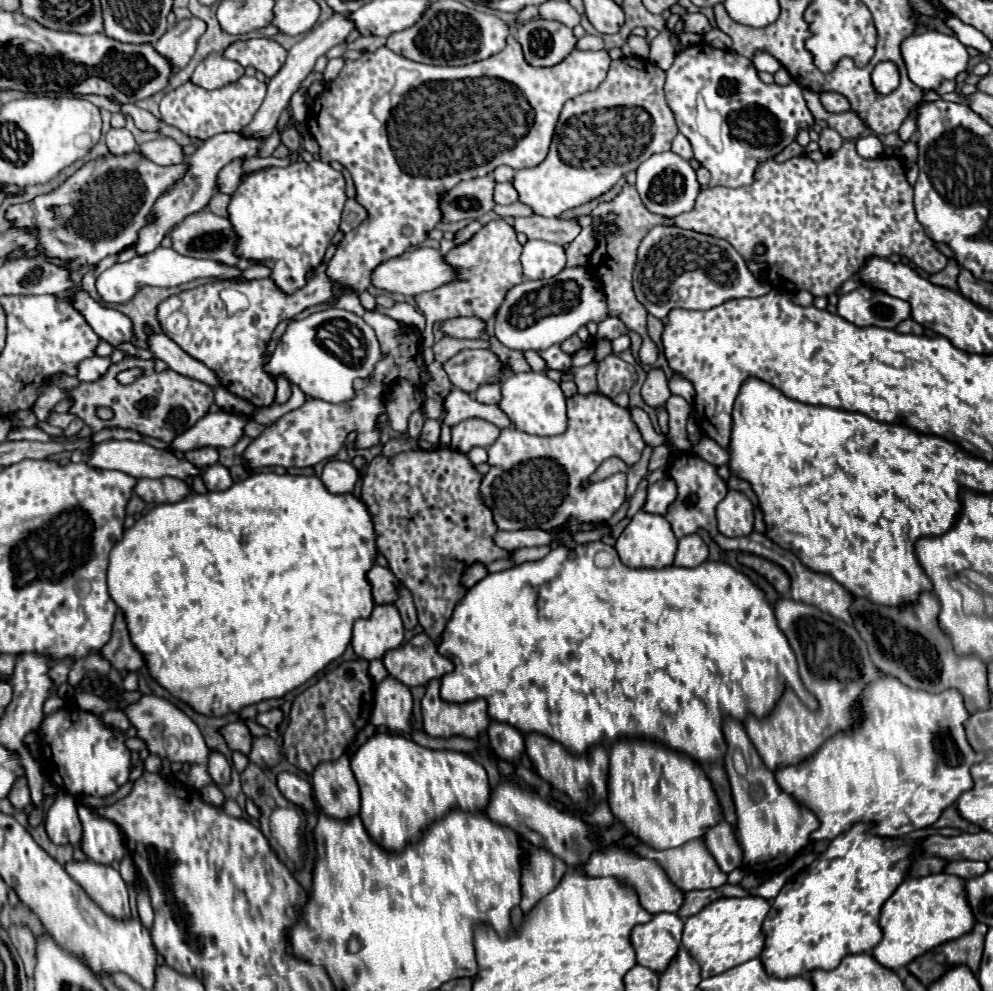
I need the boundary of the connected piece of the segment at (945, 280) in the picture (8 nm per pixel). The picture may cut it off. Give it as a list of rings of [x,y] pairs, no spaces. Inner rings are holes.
[[[951,258],[949,264],[947,264],[941,272],[929,276],[929,282],[933,282],[933,284],[937,284],[937,286],[943,286],[943,288],[949,288],[949,290],[955,290],[955,292],[957,292],[957,290],[959,290],[957,276],[959,276],[959,266],[957,266],[957,262]]]

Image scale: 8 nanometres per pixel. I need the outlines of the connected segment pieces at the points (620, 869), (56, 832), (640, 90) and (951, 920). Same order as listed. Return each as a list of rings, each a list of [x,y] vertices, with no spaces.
[[[607,848],[607,850],[597,850],[591,854],[591,860],[585,864],[585,872],[589,876],[619,876],[619,880],[623,880],[625,884],[631,884],[637,894],[639,894],[639,902],[643,904],[643,908],[647,908],[647,912],[651,914],[661,914],[661,912],[679,912],[683,906],[683,892],[679,892],[679,888],[675,888],[675,884],[671,884],[671,880],[667,880],[667,874],[663,872],[663,868],[659,868],[659,864],[655,864],[655,860],[647,860],[641,858],[633,852],[625,852],[621,848]]]
[[[67,792],[57,794],[53,806],[47,812],[45,828],[55,844],[71,844],[71,846],[81,844],[83,828],[77,816],[77,802],[71,794]]]
[[[639,58],[613,60],[607,78],[599,84],[597,90],[579,94],[577,98],[571,98],[563,106],[547,158],[539,166],[525,168],[515,174],[513,186],[519,192],[519,200],[531,206],[535,214],[553,218],[569,208],[577,208],[603,196],[605,192],[613,190],[623,176],[637,170],[643,160],[647,160],[653,154],[667,152],[671,148],[671,140],[677,136],[679,130],[675,116],[667,106],[663,84],[665,72],[659,66],[651,64],[649,60]]]
[[[941,872],[923,878],[907,878],[883,904],[879,926],[883,930],[883,940],[873,948],[873,956],[879,960],[879,964],[901,970],[923,952],[971,932],[975,926],[975,916],[967,902],[963,880],[959,876]]]

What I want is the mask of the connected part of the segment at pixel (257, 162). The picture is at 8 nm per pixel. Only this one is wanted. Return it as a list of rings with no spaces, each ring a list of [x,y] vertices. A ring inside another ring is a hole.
[[[291,156],[287,158],[245,158],[243,160],[243,170],[251,172],[251,170],[259,170],[259,168],[269,168],[269,166],[289,166],[291,164]]]

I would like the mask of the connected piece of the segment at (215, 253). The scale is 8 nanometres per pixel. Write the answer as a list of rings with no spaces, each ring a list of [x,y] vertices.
[[[209,210],[187,216],[183,222],[179,222],[169,232],[169,236],[171,236],[171,248],[181,256],[221,260],[229,266],[237,266],[237,262],[239,262],[239,260],[235,260],[235,256],[231,256],[231,248],[235,248],[235,234],[231,232],[231,224],[227,224],[227,218],[215,216]]]

